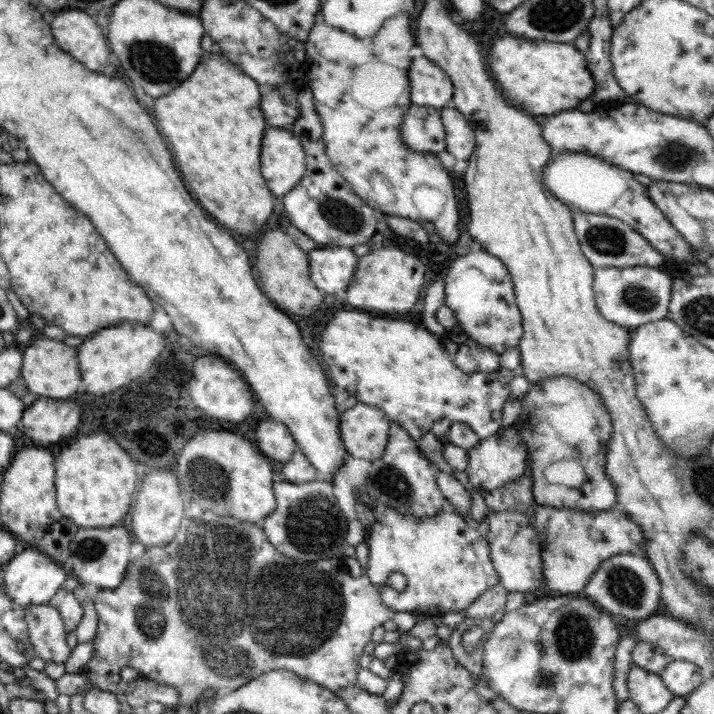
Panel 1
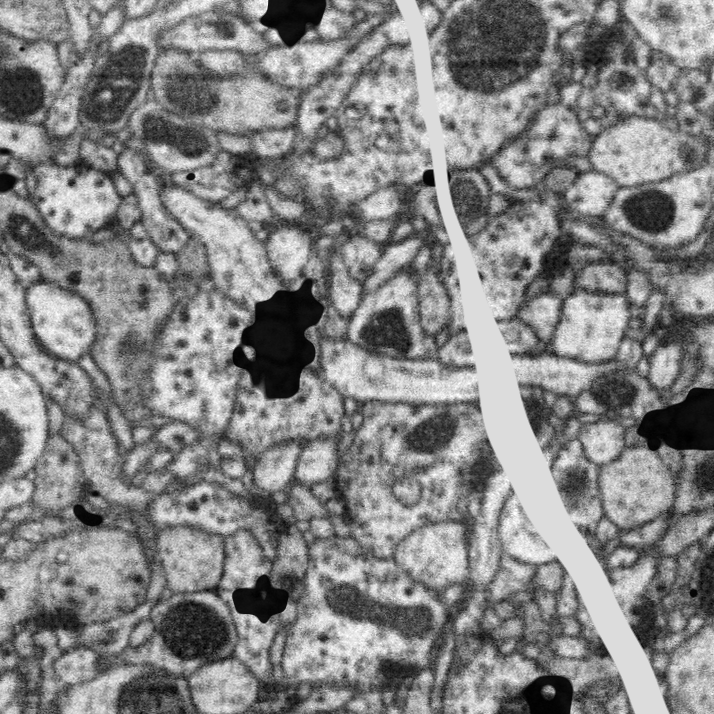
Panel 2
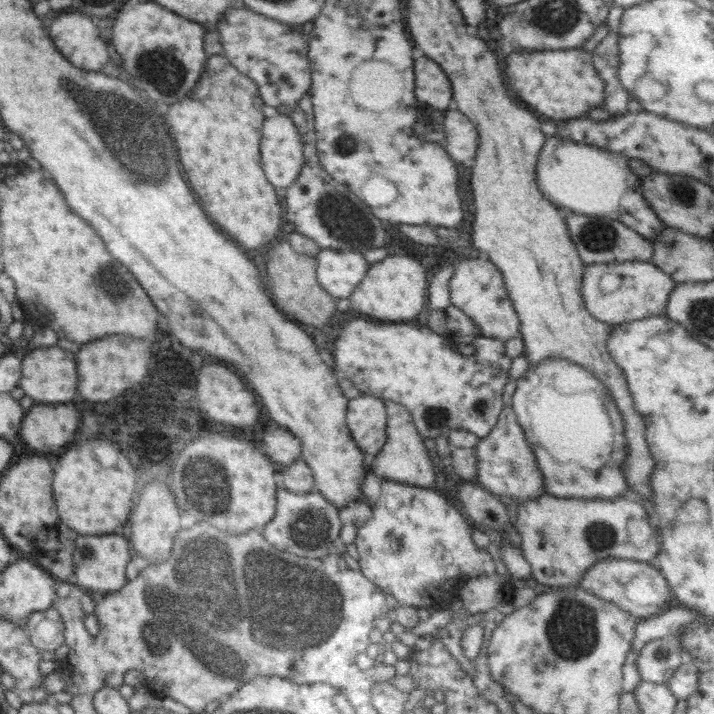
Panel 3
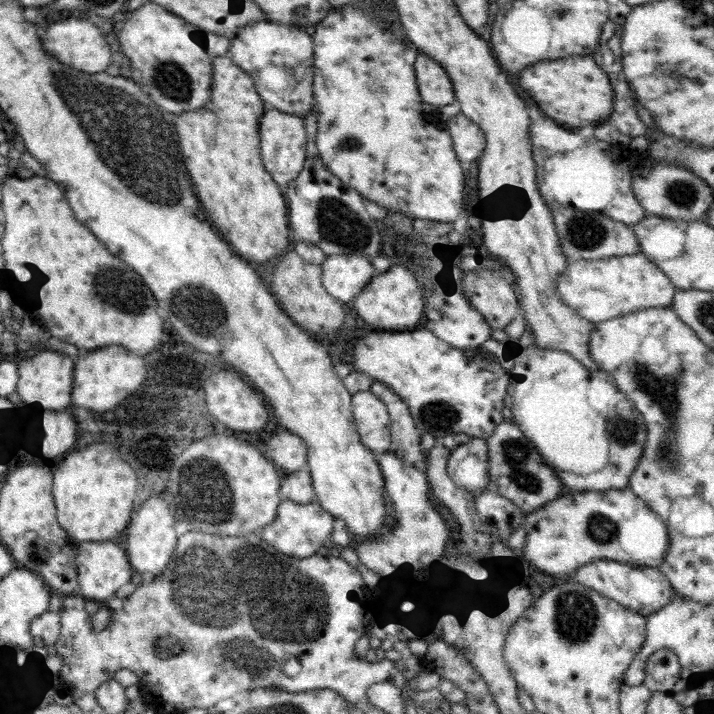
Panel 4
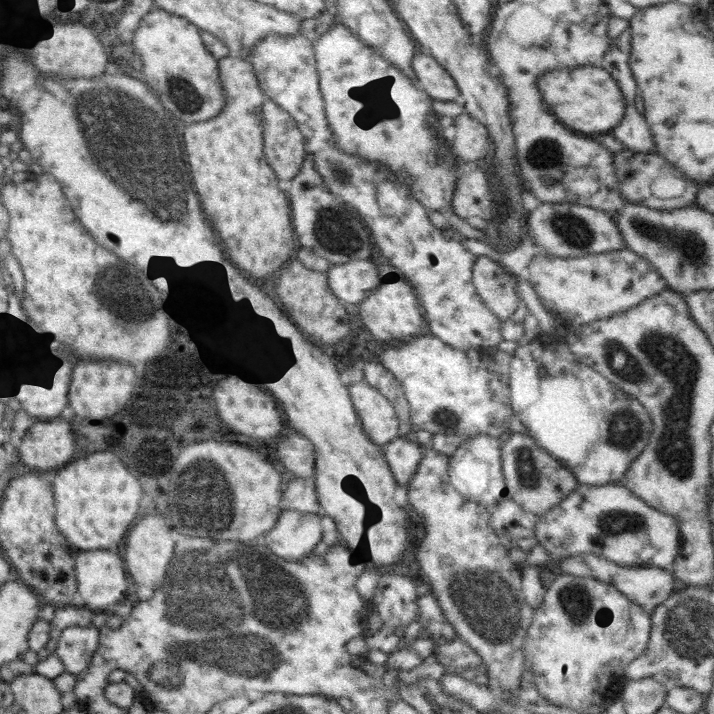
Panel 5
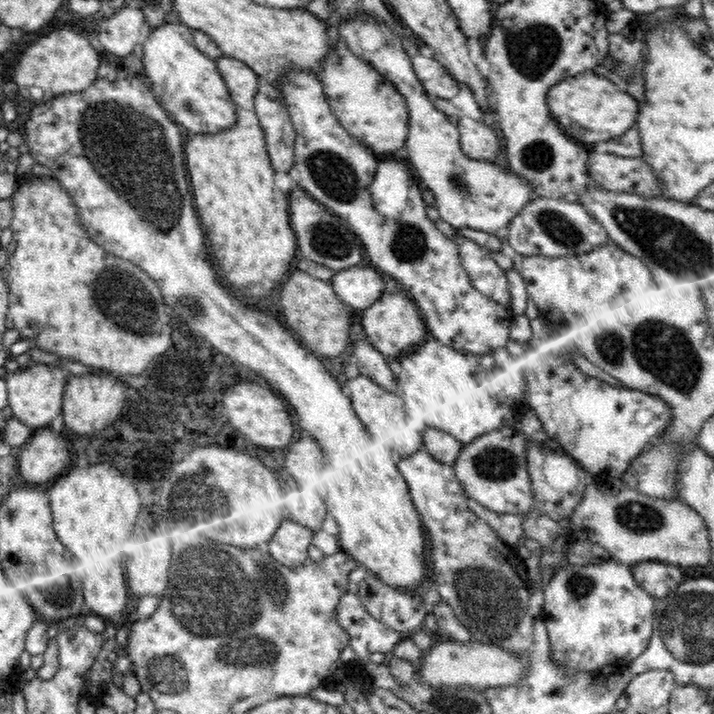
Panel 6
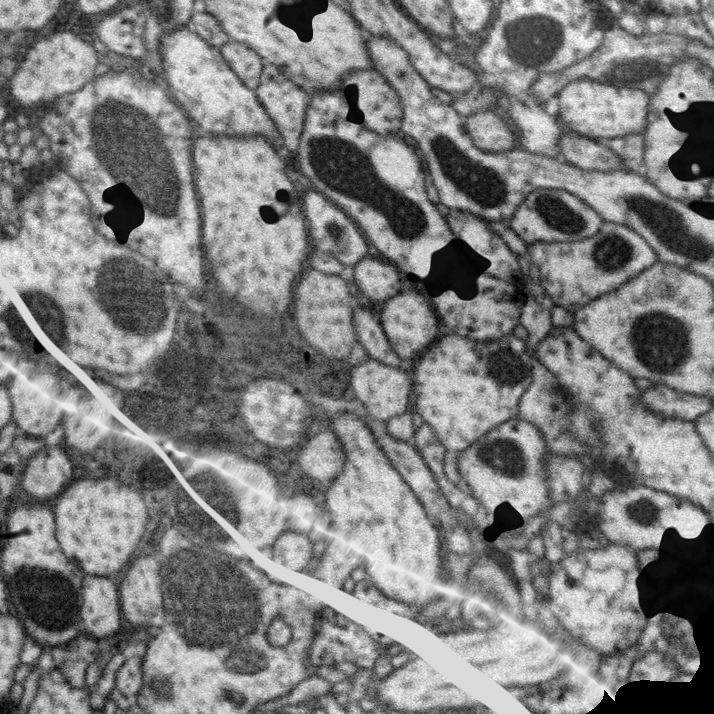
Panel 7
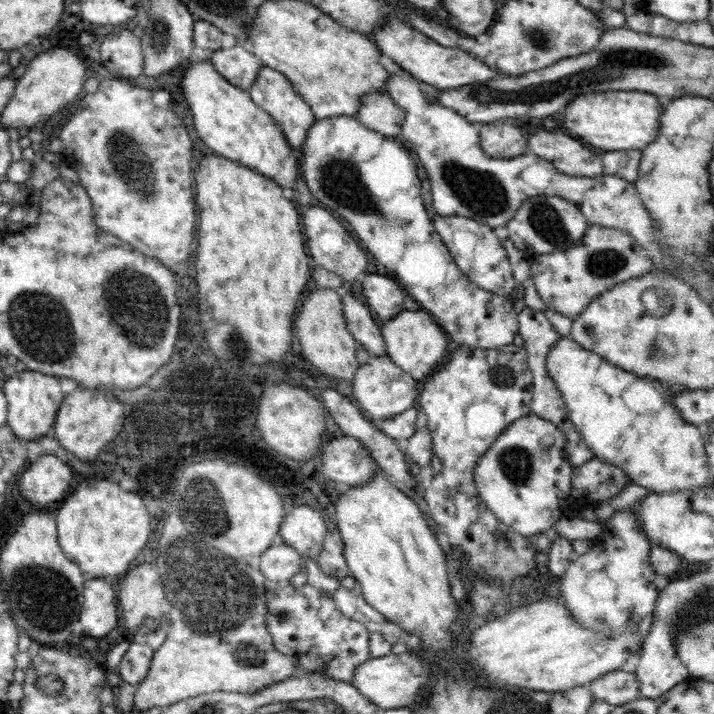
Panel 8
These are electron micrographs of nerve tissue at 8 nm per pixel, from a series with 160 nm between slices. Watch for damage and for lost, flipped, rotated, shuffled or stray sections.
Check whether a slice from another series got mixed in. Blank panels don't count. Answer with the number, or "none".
2

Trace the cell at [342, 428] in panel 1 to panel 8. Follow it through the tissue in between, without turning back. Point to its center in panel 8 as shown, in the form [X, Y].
[384, 390]

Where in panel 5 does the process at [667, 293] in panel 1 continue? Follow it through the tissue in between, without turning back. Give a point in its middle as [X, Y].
[583, 290]

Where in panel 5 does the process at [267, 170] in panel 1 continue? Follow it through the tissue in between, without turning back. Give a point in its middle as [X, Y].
[285, 149]

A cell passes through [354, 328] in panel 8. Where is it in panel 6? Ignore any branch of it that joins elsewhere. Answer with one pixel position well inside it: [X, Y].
[374, 365]

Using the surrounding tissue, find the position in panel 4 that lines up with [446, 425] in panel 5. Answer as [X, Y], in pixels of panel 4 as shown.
[446, 425]

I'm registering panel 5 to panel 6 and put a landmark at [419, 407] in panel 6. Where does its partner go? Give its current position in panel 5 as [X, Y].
[421, 402]

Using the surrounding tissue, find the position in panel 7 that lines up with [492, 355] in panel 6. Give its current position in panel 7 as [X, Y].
[498, 343]

